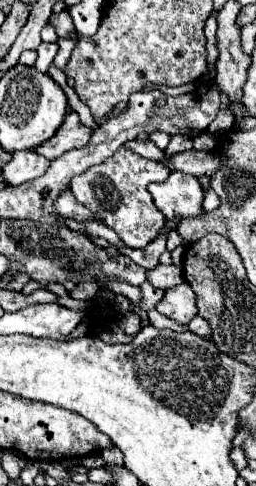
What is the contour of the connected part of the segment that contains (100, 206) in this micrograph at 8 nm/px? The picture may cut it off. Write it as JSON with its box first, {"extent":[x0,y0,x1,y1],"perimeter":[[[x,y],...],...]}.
{"extent":[71,147,169,249],"perimeter":[[[121,147],[113,157],[109,157],[101,165],[95,165],[83,171],[81,175],[73,177],[71,191],[75,199],[95,211],[103,219],[103,223],[125,241],[125,245],[133,249],[143,249],[155,239],[155,235],[165,225],[165,217],[153,205],[153,197],[149,195],[147,185],[153,181],[165,181],[167,177],[169,169],[159,161],[143,159],[137,153],[131,153],[129,149]]]}

